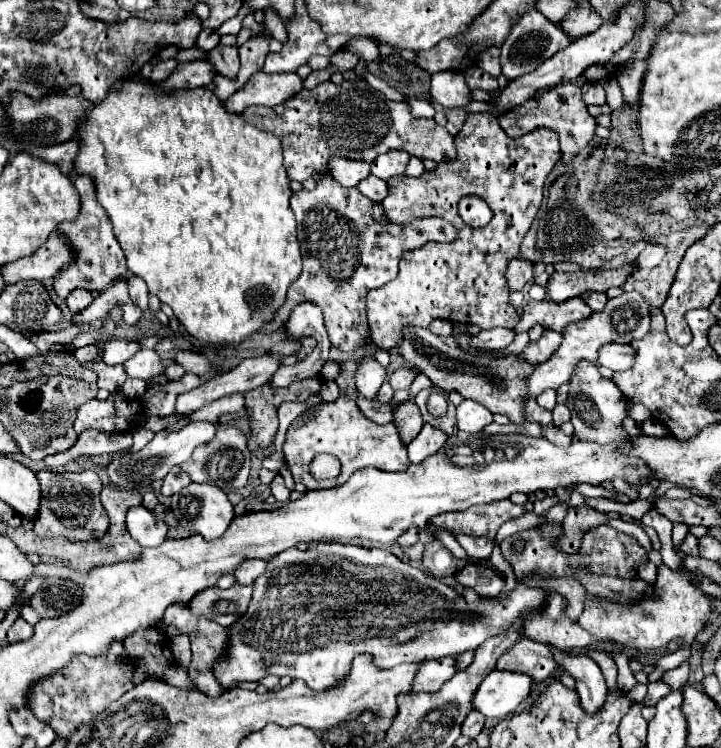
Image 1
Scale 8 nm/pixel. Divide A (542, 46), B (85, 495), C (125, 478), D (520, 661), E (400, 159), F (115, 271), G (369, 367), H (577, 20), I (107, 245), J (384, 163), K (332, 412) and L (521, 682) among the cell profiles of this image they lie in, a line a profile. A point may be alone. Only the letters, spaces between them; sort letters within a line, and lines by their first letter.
A
B
C
D
E J
F I
G
H
K
L

